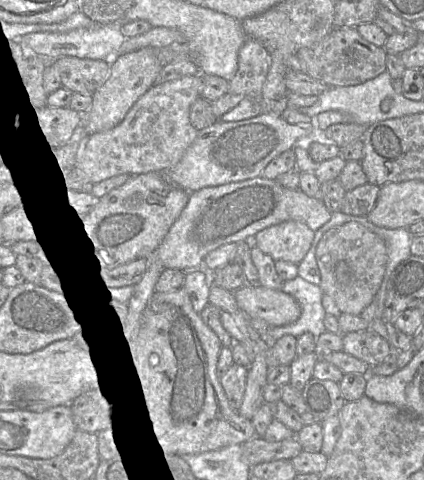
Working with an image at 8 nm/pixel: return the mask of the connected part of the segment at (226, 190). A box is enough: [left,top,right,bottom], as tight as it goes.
[155,175,331,272]

